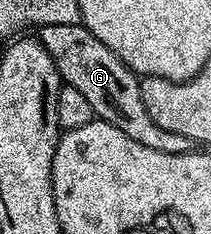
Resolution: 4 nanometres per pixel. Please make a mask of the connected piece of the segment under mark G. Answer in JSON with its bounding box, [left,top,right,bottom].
[39,25,194,155]

